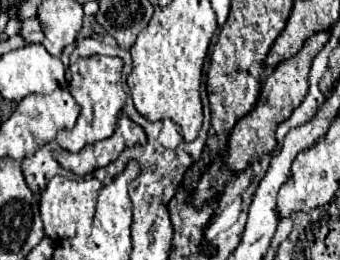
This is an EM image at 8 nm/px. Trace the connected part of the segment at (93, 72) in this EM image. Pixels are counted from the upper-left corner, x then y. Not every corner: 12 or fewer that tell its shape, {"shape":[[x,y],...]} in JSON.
{"shape":[[78,58],[68,90],[82,106],[56,142],[68,152],[110,138],[126,102],[122,60]]}

